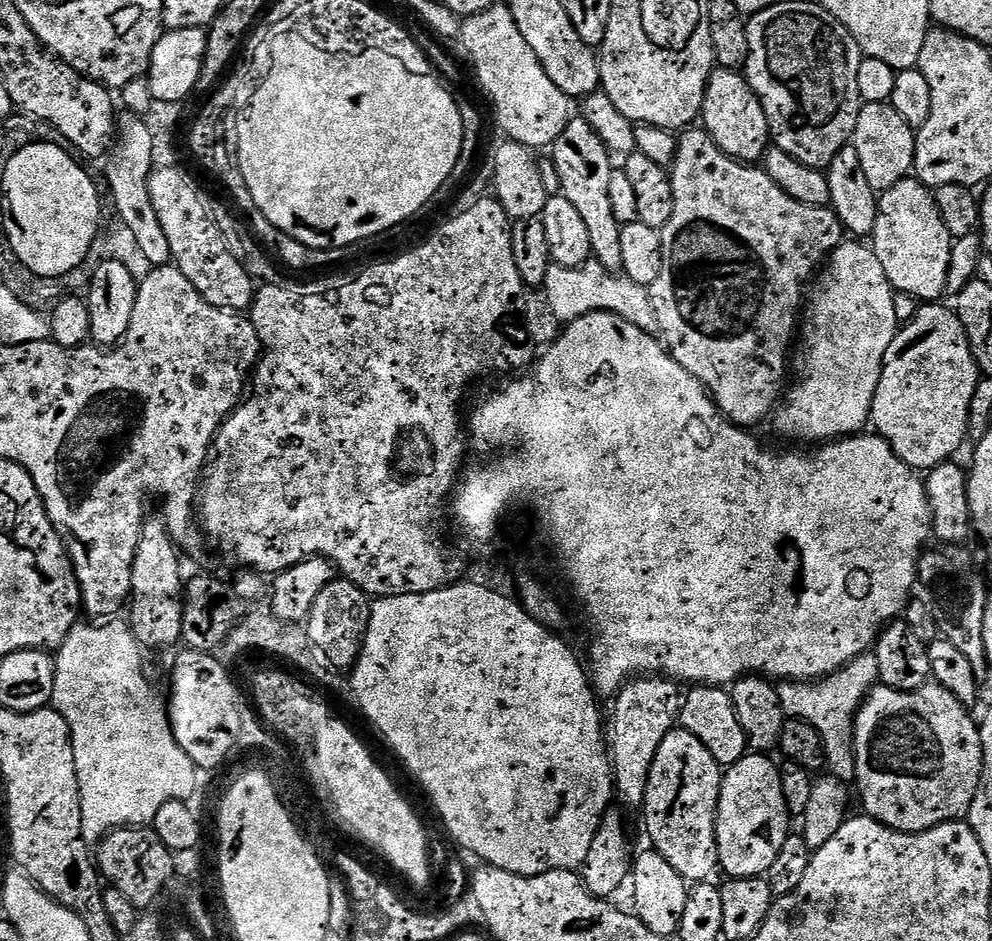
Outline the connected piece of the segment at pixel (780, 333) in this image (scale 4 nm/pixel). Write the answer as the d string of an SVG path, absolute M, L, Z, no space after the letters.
M692 126L679 133L676 158L671 165L670 175L676 205L670 222L660 232L662 270L656 281L648 288L648 296L652 299L654 306L656 326L668 354L674 358L674 362L678 362L678 366L682 366L682 370L686 370L686 374L692 374L697 379L699 387L712 397L716 409L731 424L736 424L745 430L752 430L755 429L755 424L763 422L764 416L771 417L773 415L774 409L785 391L784 375L788 372L788 351L792 348L792 335L795 332L797 335L798 332L798 321L801 319L802 309L806 304L806 289L817 269L827 261L837 246L844 243L846 233L842 222L836 217L831 207L806 206L802 202L794 202L794 198L790 198L790 194L786 194L786 190L774 186L772 179L764 173L763 167L743 164L740 160L730 158L717 146L710 133L704 131L700 126Z

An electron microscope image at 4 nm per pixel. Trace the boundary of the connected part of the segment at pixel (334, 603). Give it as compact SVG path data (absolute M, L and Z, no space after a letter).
M343 578L332 580L315 598L306 627L311 641L326 654L327 660L336 671L347 671L355 665L371 613L371 599L368 595L360 587Z

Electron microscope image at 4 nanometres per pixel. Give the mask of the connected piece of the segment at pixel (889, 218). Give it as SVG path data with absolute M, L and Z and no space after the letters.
M909 178L898 181L893 188L883 192L879 201L878 222L870 237L870 247L875 250L878 262L882 262L886 278L896 292L910 294L918 302L939 301L940 295L948 292L948 271L954 241L946 230L946 222L942 222L942 214L938 214L935 195L919 180Z

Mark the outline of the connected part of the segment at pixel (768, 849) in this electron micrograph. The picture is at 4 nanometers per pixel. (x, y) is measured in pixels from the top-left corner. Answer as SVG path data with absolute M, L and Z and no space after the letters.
M745 754L723 773L716 815L719 867L728 878L763 877L790 835L790 813L782 794L777 761L764 754Z

